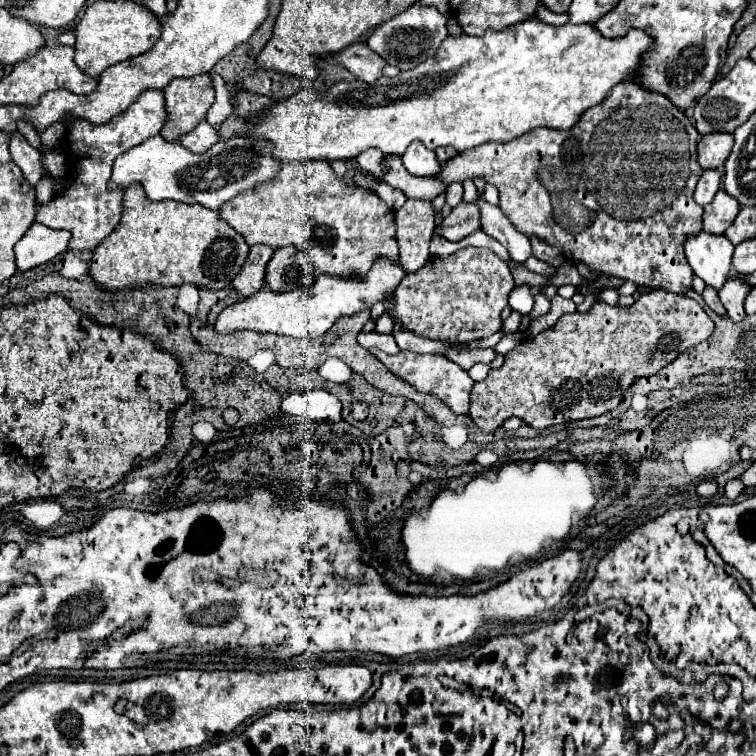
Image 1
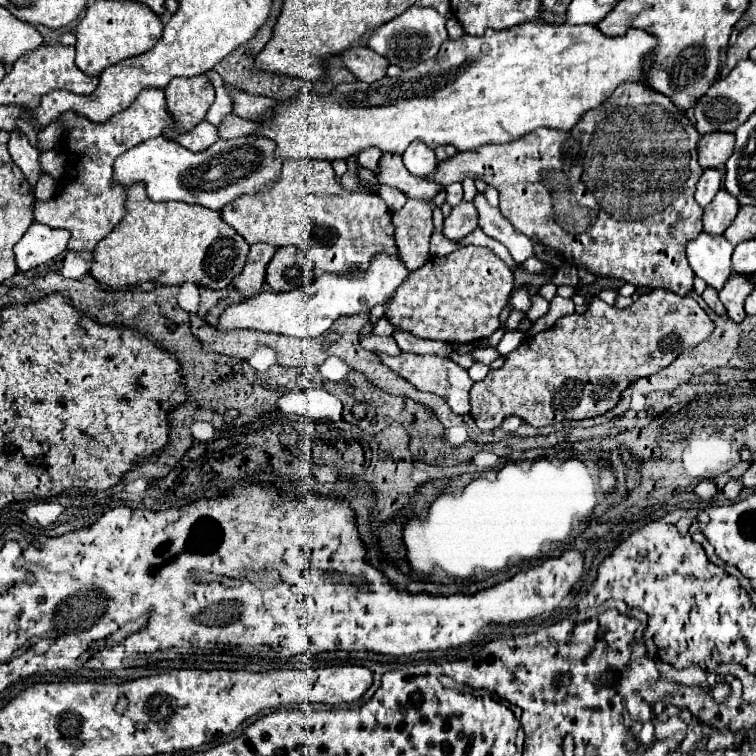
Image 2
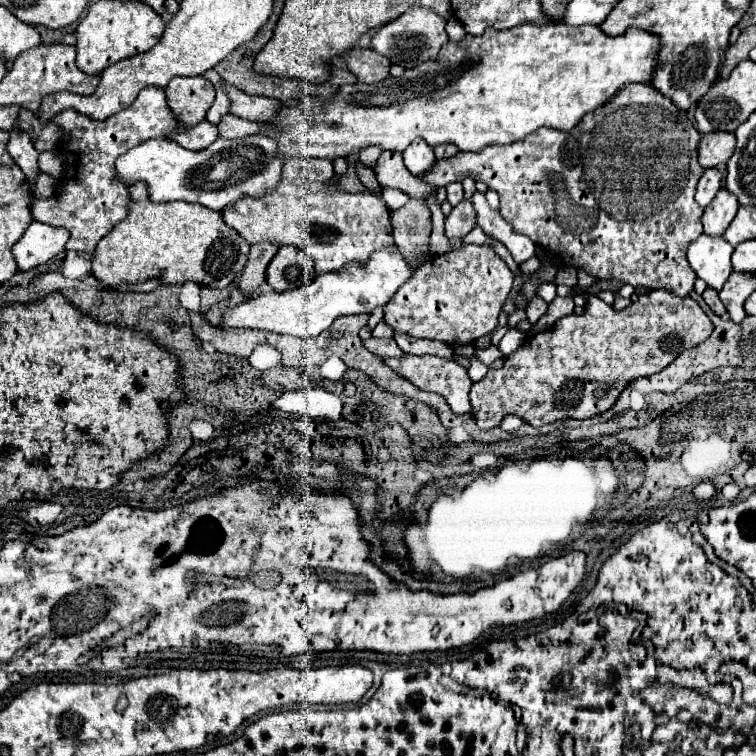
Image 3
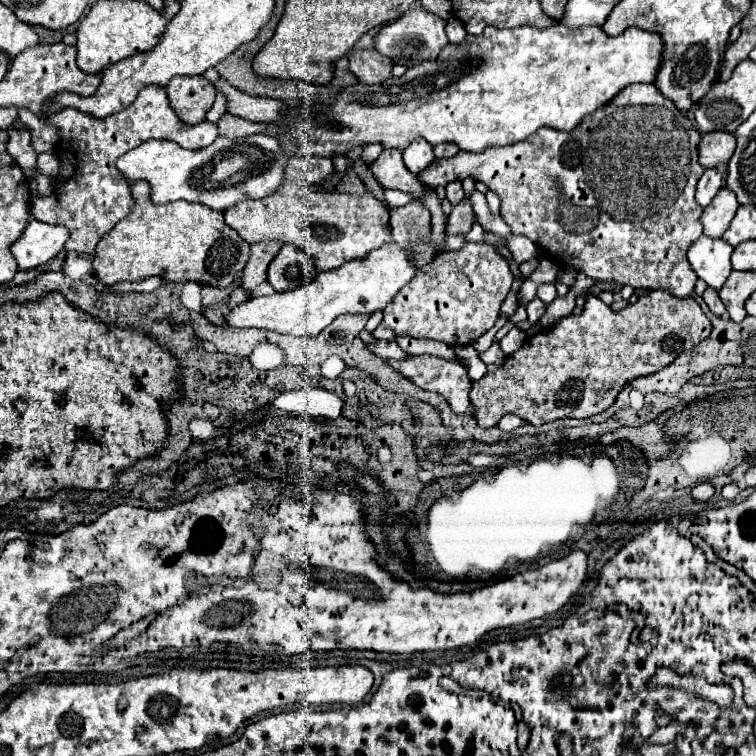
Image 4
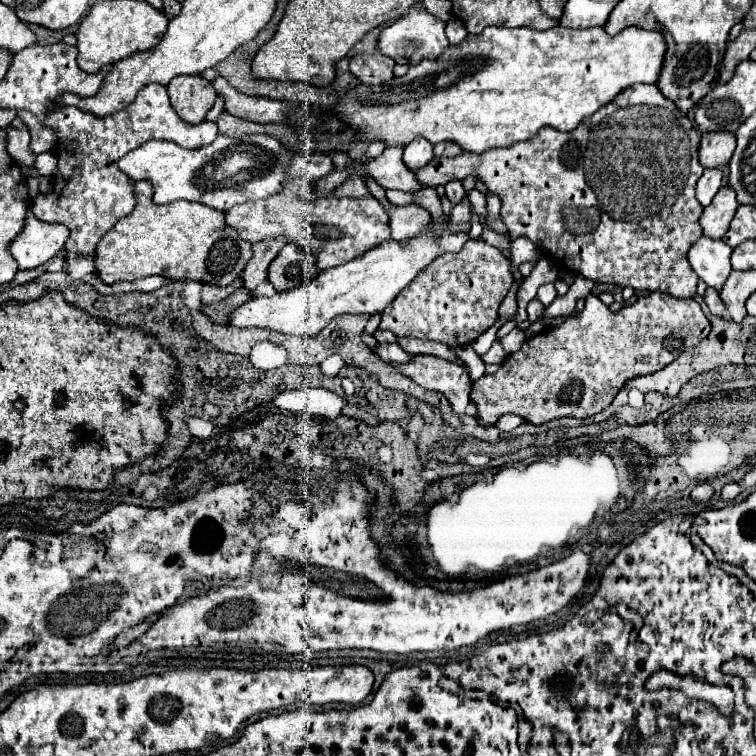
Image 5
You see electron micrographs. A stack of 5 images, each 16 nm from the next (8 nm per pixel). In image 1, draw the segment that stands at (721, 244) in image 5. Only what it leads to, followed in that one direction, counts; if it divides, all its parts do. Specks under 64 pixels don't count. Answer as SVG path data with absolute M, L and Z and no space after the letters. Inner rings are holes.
M702 230L696 236L690 236L684 248L694 274L700 276L706 284L720 290L726 282L726 274L730 270L730 260L734 252L730 240L722 234L716 236Z

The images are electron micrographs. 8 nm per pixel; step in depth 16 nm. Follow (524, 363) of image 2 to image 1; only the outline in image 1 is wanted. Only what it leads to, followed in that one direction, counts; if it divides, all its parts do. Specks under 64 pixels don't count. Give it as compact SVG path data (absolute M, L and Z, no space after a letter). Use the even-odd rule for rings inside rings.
M668 290L644 292L632 306L608 306L596 304L590 312L564 314L552 328L538 336L520 340L520 344L506 354L500 368L492 368L482 382L476 382L470 396L468 416L482 432L494 432L504 420L516 416L532 428L548 428L570 420L602 416L624 400L626 390L642 376L652 376L670 362L674 362L684 350L700 344L714 332L714 322L702 310L702 306L682 294Z

